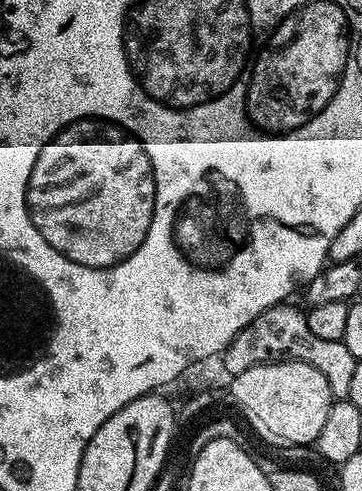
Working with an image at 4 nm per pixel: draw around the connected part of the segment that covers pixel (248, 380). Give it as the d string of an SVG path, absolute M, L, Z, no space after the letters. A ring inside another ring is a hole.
M263 362L259 366L247 368L247 372L232 375L233 402L241 409L241 414L253 426L266 430L273 438L281 442L290 442L293 446L305 446L316 443L319 432L327 420L329 407L335 399L327 384L327 376L319 368L311 368L306 362Z

